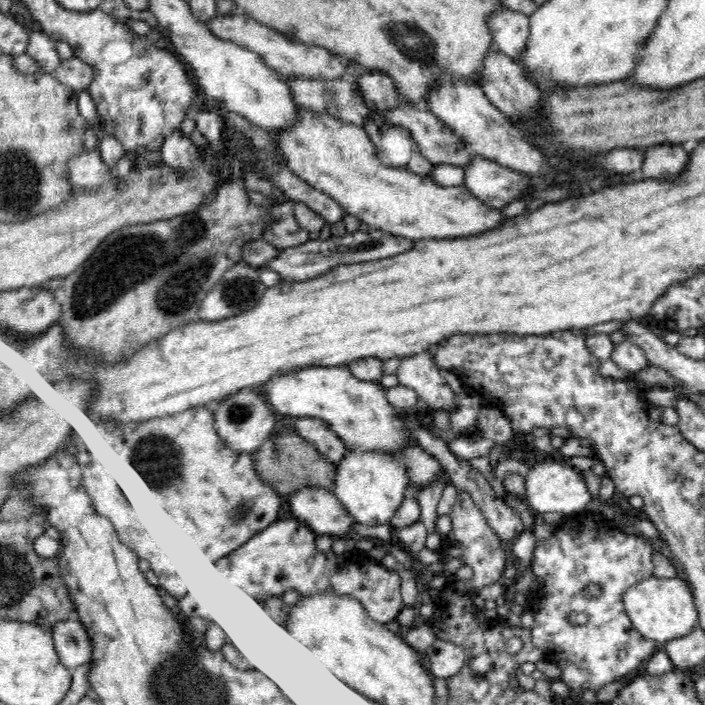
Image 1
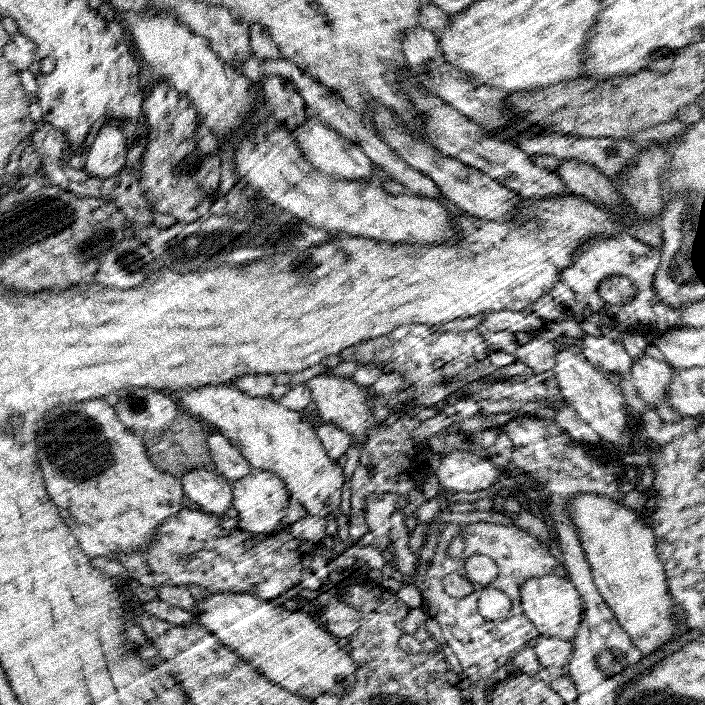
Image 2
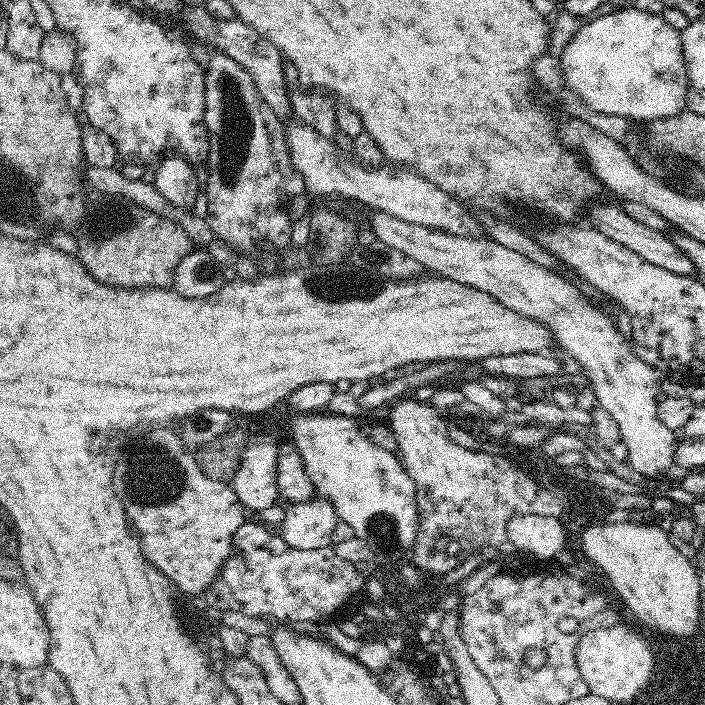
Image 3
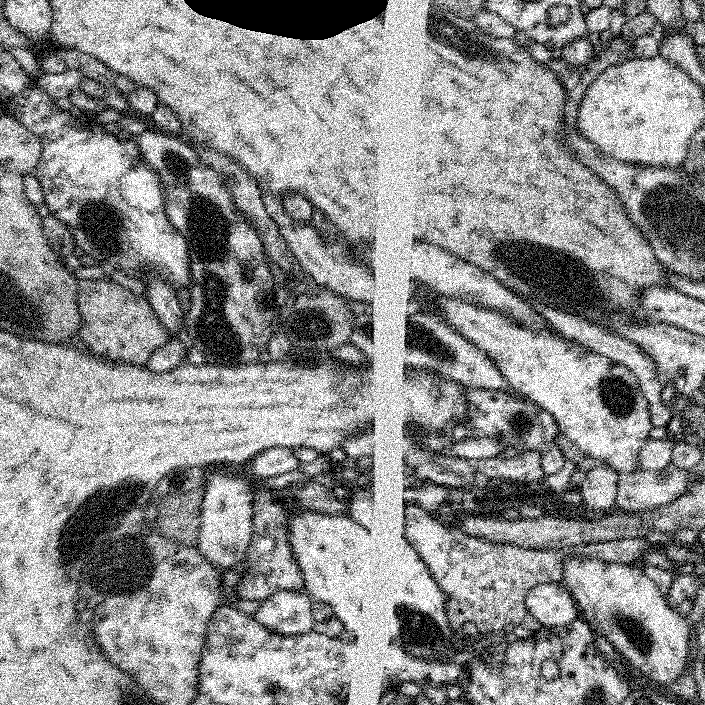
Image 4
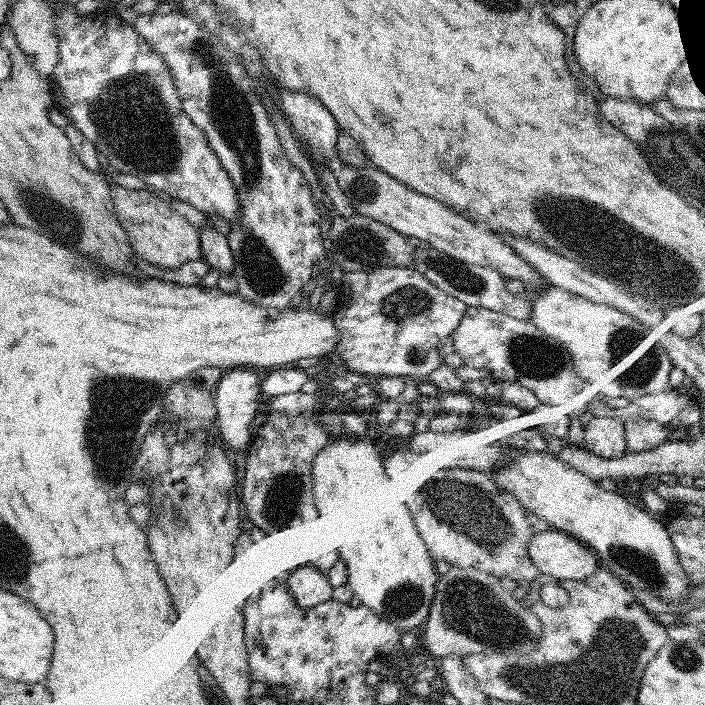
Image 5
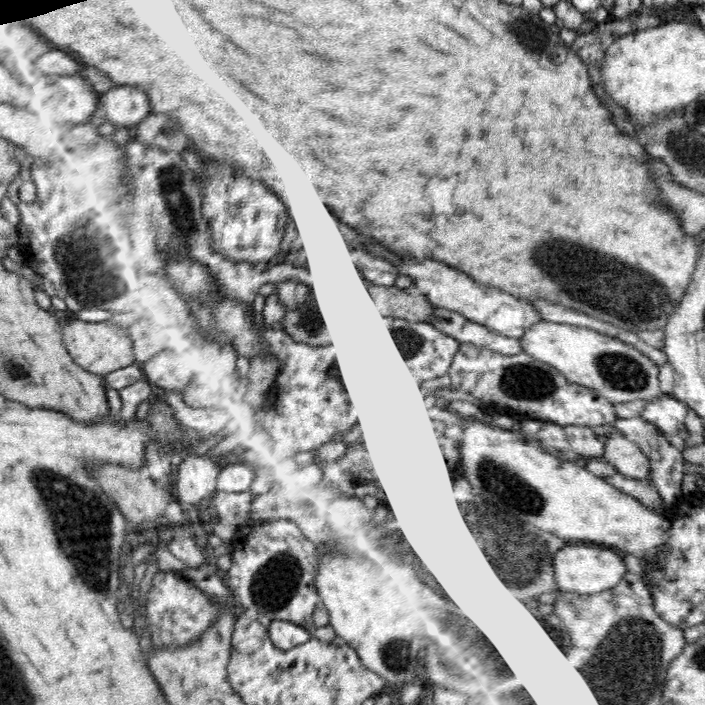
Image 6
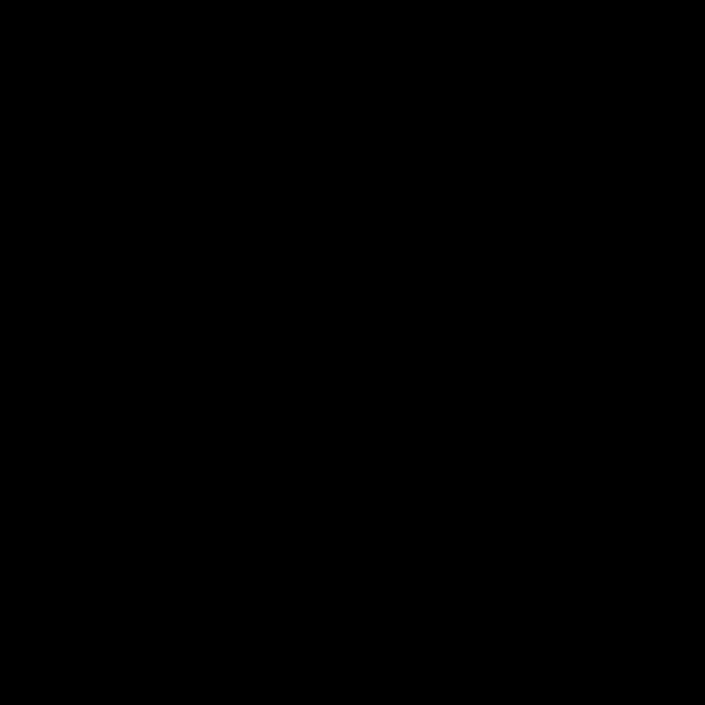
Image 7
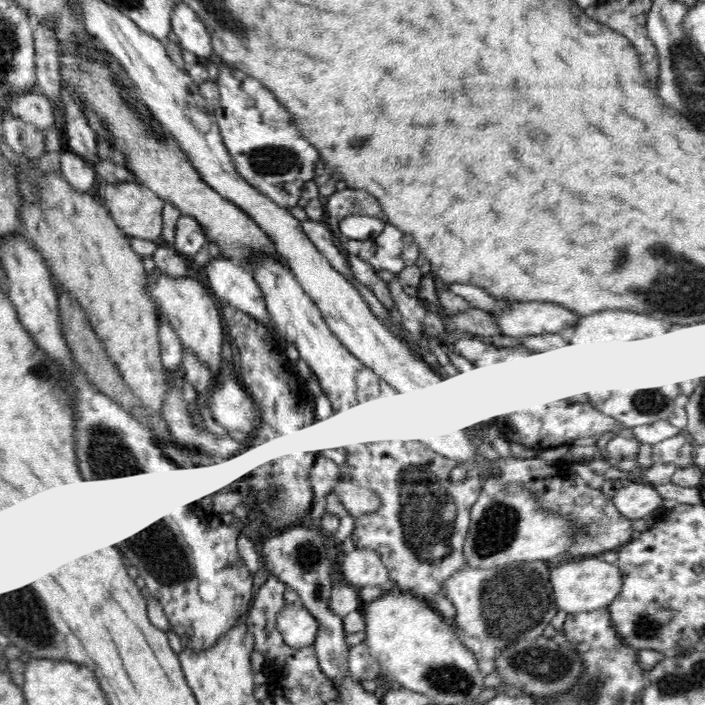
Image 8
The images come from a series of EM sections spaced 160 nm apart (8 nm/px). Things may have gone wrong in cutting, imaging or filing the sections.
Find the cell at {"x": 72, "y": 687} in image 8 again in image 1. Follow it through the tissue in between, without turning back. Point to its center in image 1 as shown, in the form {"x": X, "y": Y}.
{"x": 17, "y": 662}

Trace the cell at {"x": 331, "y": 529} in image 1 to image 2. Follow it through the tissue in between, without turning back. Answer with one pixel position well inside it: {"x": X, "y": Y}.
{"x": 206, "y": 488}

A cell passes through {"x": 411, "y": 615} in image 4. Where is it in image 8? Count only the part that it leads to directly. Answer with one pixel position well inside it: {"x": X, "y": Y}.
{"x": 413, "y": 647}

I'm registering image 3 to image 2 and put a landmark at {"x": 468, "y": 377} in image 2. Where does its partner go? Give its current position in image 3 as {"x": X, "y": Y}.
{"x": 530, "y": 420}

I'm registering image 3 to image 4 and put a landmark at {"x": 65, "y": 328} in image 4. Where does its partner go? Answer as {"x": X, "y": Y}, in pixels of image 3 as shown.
{"x": 81, "y": 244}

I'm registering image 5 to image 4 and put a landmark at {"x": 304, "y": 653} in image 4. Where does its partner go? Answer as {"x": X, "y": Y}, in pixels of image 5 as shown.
{"x": 322, "y": 613}

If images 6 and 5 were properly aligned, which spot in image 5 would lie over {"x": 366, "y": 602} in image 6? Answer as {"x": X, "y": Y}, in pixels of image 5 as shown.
{"x": 389, "y": 562}

